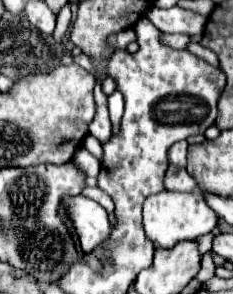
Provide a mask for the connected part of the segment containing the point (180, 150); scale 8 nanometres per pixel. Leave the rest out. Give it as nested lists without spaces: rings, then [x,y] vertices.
[[[178,141],[170,149],[170,163],[178,165],[178,167],[186,167],[186,149],[188,149],[188,143],[186,141]]]

